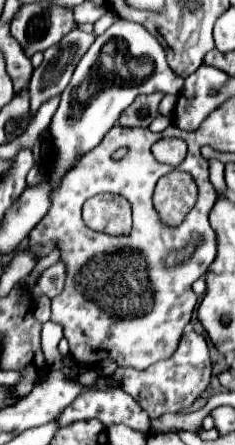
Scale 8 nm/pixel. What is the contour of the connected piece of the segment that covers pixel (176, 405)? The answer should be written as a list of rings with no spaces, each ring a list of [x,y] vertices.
[[[193,329],[185,331],[177,351],[171,355],[171,359],[163,359],[155,365],[151,365],[147,371],[123,371],[121,367],[113,373],[113,379],[121,381],[121,389],[127,391],[143,409],[145,413],[155,419],[169,411],[183,411],[185,407],[193,405],[193,401],[207,389],[211,379],[211,361],[209,361],[209,349],[203,335],[195,333]]]

